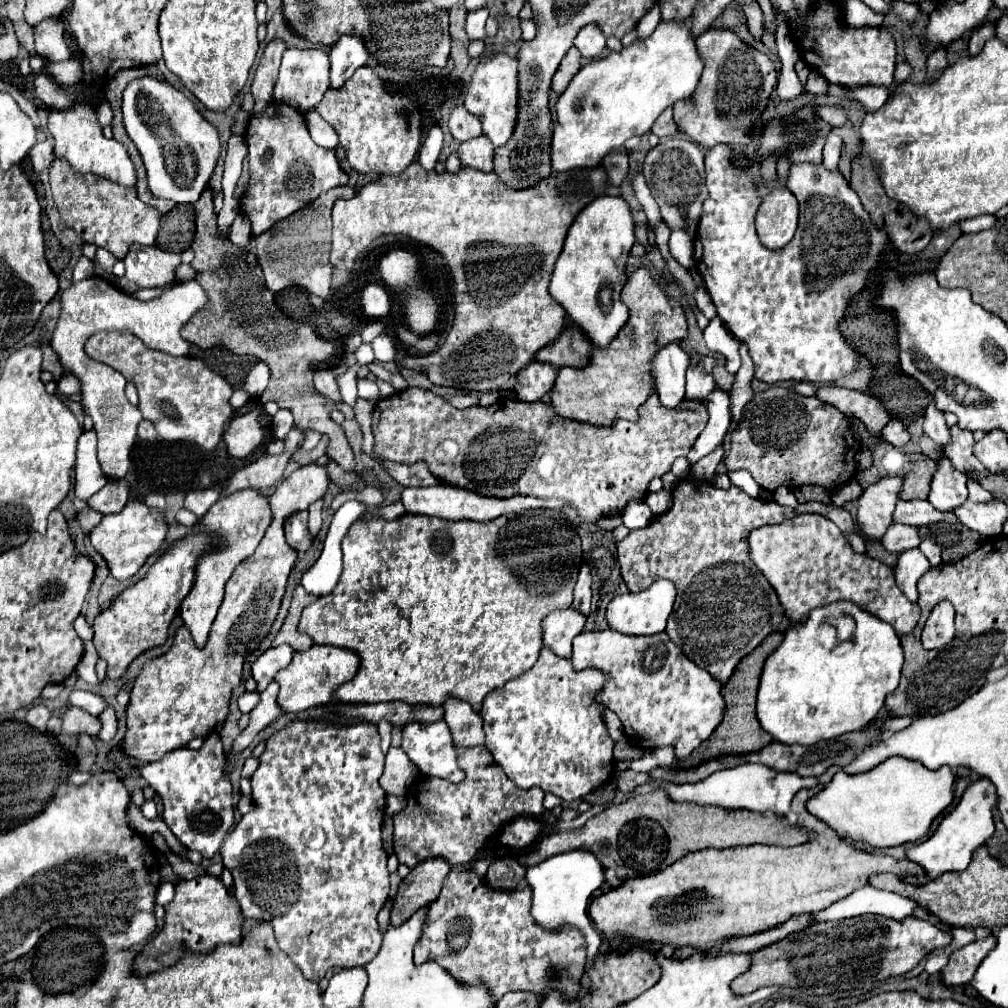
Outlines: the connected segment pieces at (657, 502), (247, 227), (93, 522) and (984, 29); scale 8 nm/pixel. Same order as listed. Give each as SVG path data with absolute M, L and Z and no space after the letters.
M661 490L661 492L657 492L657 494L649 494L645 500L647 500L647 504L651 506L651 510L653 510L655 516L667 512L667 510L673 506L673 496L671 496L671 492L667 492L667 490Z
M237 214L237 218L231 224L231 234L229 240L235 246L247 246L251 242L251 224L243 214Z
M85 506L83 510L77 512L77 520L79 520L81 528L83 528L83 534L89 534L99 524L101 518L103 518L103 514L99 514L97 510L93 510L89 506Z
M987 22L987 24L981 24L979 28L973 30L971 40L969 40L969 54L979 54L981 48L985 46L985 42L995 36L995 24L997 22Z

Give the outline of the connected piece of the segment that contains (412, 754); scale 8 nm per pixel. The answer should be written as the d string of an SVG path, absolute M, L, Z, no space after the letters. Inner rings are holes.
M443 720L433 724L407 724L403 728L401 748L425 776L449 782L461 782L465 778L465 772L457 764L453 736Z

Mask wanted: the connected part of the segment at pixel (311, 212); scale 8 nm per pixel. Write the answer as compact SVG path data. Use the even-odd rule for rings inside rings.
M337 186L321 194L315 200L315 204L297 210L293 216L277 222L269 232L255 236L255 254L265 276L265 284L273 294L289 286L299 286L319 298L331 296L331 274L333 274L333 266L329 262L331 208L333 208L333 200L351 198L353 194L355 192L351 186ZM291 244L321 244L321 246L311 246L311 248L305 246L305 248L291 250Z

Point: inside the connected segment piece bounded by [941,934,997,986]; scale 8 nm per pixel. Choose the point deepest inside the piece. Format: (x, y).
(962, 964)

